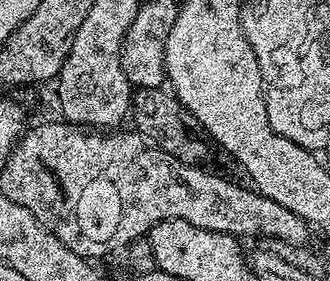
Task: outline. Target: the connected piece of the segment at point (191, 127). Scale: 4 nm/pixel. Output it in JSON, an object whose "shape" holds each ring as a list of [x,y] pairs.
{"shape":[[[138,87],[132,92],[130,123],[159,151],[173,155],[178,161],[193,165],[203,164],[208,155],[209,140],[204,126],[180,103],[171,90],[164,87]]]}

